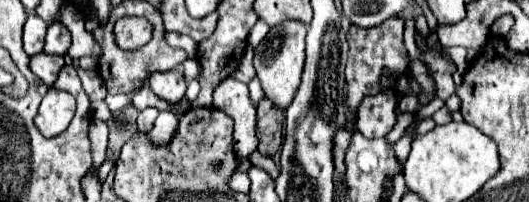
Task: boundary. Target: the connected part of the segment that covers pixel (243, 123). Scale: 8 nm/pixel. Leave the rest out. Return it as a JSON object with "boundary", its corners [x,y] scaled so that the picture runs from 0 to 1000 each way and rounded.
{"boundary":[[[437,381],[418,401],[403,450],[403,530],[444,599],[444,767],[452,787],[471,777],[486,738],[488,698],[482,678],[482,520],[467,421]]]}

